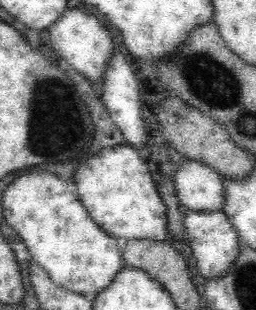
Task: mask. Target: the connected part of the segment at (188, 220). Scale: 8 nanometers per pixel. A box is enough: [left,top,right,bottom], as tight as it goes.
[182,209,240,279]

